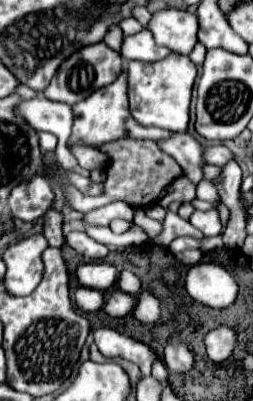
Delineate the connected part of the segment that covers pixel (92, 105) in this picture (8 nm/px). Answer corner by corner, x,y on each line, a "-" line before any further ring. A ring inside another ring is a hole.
124,63
124,69
114,83
98,89
90,97
86,97
84,101
74,105
74,129
72,129
72,135
70,135
68,143
102,145
106,141
114,141
114,139
122,139
122,137
154,139
154,141
160,141
162,137
172,137
172,131
168,131
168,129
142,127
132,119
130,109
128,109
128,95
126,95
126,63
-
116,107
122,107
122,111
116,109

